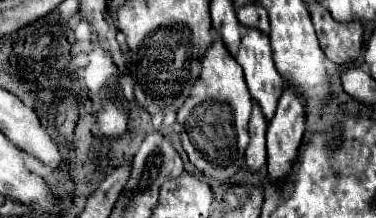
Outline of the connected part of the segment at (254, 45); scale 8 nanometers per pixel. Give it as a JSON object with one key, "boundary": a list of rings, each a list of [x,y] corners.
{"boundary":[[[247,27],[245,35],[241,37],[241,45],[235,59],[245,71],[245,81],[249,85],[251,97],[261,105],[269,121],[285,87],[283,77],[277,71],[271,55],[269,35],[261,33],[259,29]]]}

